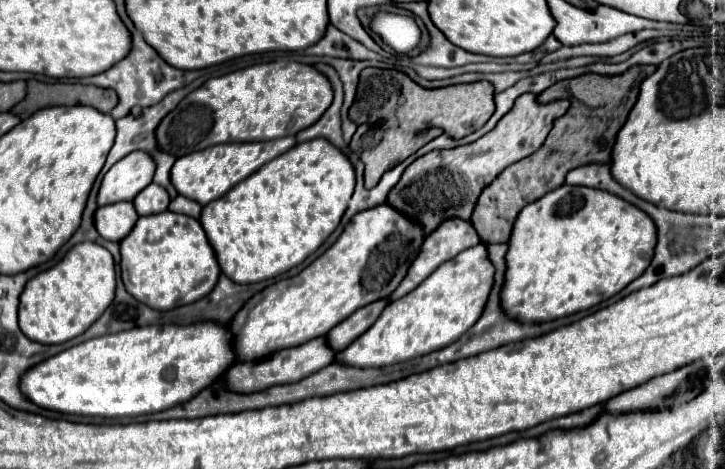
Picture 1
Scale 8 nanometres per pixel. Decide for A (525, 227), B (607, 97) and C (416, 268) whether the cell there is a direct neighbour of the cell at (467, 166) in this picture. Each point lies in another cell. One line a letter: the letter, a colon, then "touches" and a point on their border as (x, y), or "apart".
A: apart
B: touches (532, 152)
C: touches (447, 220)

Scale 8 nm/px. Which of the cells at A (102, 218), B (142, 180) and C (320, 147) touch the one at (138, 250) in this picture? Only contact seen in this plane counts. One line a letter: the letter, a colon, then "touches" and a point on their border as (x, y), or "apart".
A: touches (130, 230)
B: apart
C: touches (210, 245)

